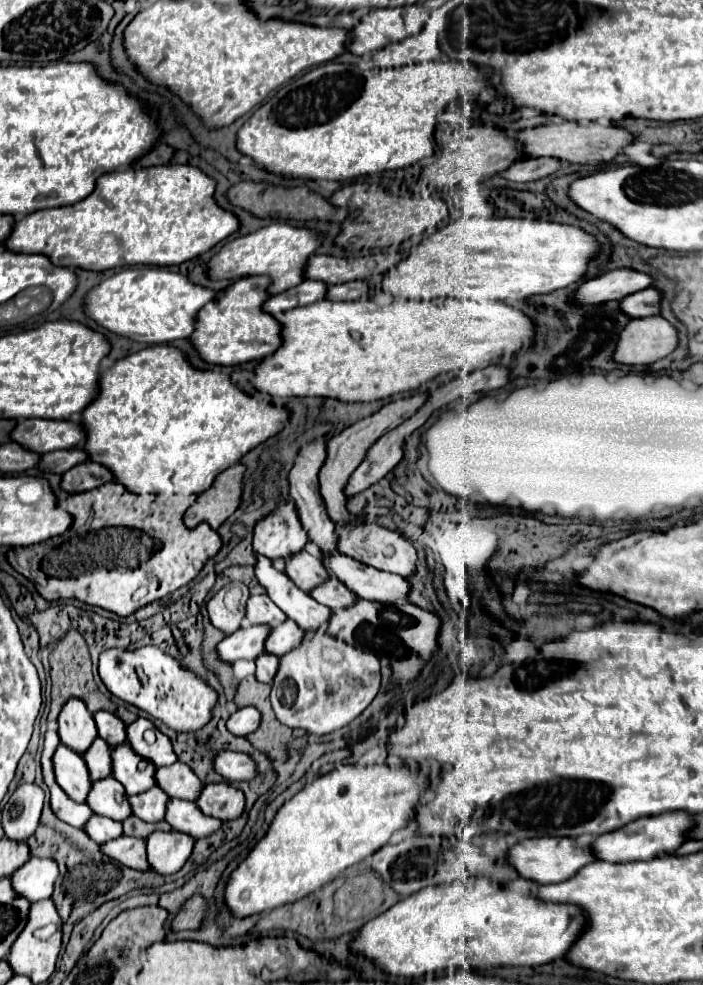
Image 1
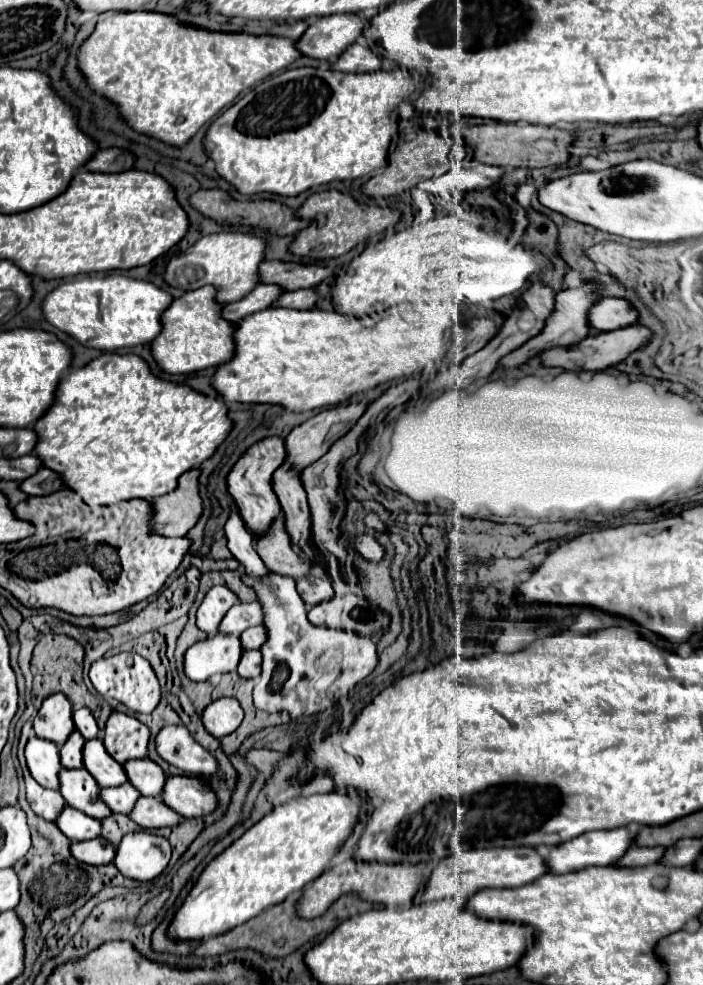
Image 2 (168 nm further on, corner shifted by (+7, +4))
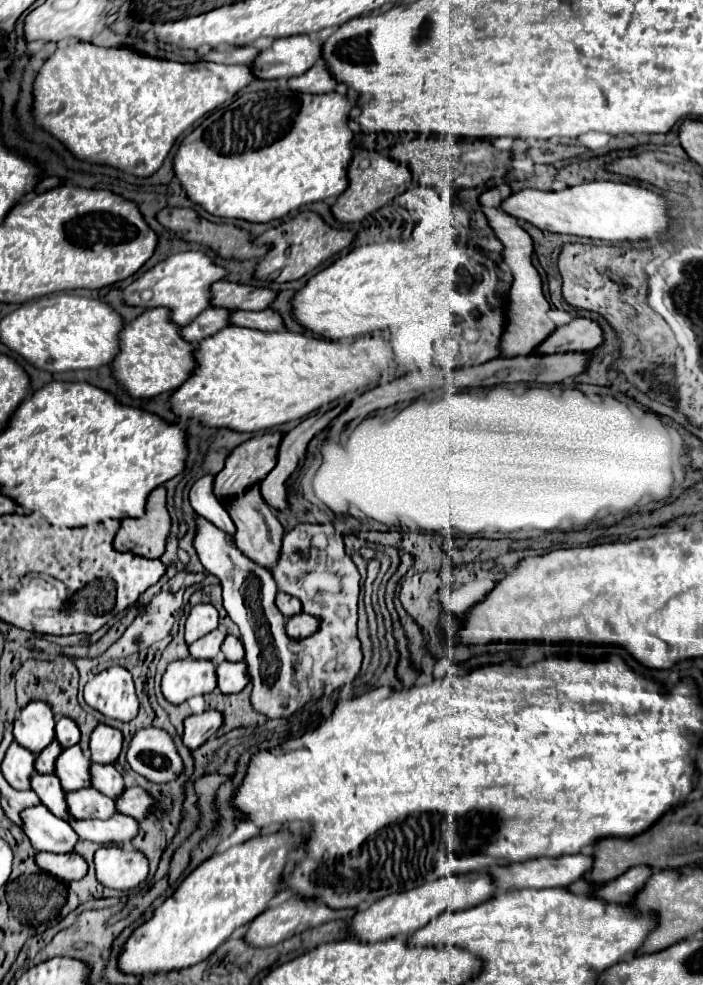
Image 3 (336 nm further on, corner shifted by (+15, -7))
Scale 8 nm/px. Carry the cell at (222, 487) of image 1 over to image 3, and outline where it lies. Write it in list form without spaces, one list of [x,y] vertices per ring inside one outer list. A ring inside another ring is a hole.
[[[160,486],[150,494],[148,504],[146,504],[146,514],[142,518],[124,518],[122,520],[122,526],[114,540],[114,548],[120,552],[130,550],[130,552],[136,552],[146,558],[160,558],[166,550],[166,538],[170,534],[170,526],[172,526],[172,522],[170,522],[170,514],[166,508],[166,488]]]

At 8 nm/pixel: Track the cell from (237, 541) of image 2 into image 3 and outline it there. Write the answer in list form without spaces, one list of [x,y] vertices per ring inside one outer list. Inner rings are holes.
[[[214,476],[200,478],[190,490],[190,504],[202,518],[212,522],[220,530],[224,530],[228,536],[234,536],[236,526],[234,526],[228,510],[224,506],[220,506],[220,500],[214,496],[212,484],[214,484]]]

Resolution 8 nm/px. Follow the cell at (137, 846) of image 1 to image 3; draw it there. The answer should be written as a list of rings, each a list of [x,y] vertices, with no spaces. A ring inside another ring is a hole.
[[[38,852],[36,862],[40,868],[48,870],[50,874],[56,874],[62,880],[80,880],[88,872],[86,860],[76,852],[66,852],[66,854]]]

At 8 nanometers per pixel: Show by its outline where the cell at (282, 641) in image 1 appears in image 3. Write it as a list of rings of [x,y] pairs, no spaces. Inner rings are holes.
[[[230,636],[230,638],[224,640],[222,652],[224,652],[224,658],[230,660],[230,662],[244,660],[244,646],[242,646],[240,638],[236,638],[236,636]]]

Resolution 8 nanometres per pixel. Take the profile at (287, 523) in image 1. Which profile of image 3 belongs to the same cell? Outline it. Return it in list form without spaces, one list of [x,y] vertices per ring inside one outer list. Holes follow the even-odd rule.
[[[274,432],[274,434],[264,434],[264,436],[254,436],[248,442],[240,444],[226,460],[224,470],[216,476],[214,480],[214,494],[218,500],[226,502],[236,498],[236,494],[244,494],[250,486],[258,484],[262,478],[268,476],[268,472],[276,466],[276,456],[278,456],[278,446],[280,446],[282,434]]]

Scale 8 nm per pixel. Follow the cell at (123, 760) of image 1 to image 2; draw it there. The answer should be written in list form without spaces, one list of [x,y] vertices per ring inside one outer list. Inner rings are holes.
[[[100,739],[84,743],[84,769],[100,783],[100,787],[116,787],[126,781],[124,769],[106,751]]]

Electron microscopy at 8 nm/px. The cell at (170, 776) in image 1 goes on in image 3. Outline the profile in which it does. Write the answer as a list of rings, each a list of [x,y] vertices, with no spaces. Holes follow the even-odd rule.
[[[92,764],[90,774],[92,774],[92,786],[96,790],[100,790],[102,794],[110,796],[112,800],[118,800],[122,796],[122,792],[126,790],[124,776],[114,766],[96,766],[96,764]]]

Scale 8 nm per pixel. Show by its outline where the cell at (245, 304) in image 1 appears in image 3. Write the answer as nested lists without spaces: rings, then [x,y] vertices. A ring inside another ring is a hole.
[[[152,308],[124,326],[120,334],[120,354],[114,358],[112,368],[114,376],[130,396],[152,398],[156,394],[176,390],[192,376],[192,372],[198,368],[194,352],[196,344],[182,338],[180,326],[170,320],[170,310]]]

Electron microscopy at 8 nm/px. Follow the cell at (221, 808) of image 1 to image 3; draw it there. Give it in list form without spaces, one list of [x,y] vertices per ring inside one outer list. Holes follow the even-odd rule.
[[[132,786],[126,788],[124,794],[120,796],[120,800],[116,800],[116,808],[122,814],[128,814],[136,820],[144,820],[148,814],[152,814],[156,810],[158,802],[140,786]]]

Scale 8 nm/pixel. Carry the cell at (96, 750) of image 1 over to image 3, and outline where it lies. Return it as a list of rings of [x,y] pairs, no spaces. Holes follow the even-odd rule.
[[[54,740],[50,746],[46,746],[46,750],[42,750],[36,756],[36,770],[38,774],[54,774],[56,770],[56,760],[62,754],[62,746]]]

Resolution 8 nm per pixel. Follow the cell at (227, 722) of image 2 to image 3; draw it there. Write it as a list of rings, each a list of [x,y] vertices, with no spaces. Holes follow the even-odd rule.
[[[208,710],[202,714],[188,716],[184,720],[184,744],[190,750],[200,748],[210,736],[214,736],[224,724],[224,716],[218,710]]]

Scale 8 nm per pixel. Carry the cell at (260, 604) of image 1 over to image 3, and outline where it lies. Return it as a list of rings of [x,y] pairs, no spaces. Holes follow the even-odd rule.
[[[212,630],[204,638],[190,644],[190,656],[200,658],[200,660],[216,660],[220,654],[220,644],[224,642],[226,636],[228,634],[222,630]]]

